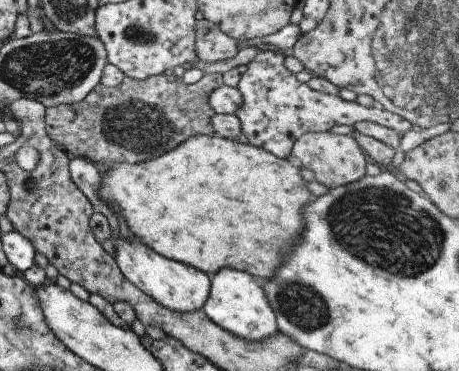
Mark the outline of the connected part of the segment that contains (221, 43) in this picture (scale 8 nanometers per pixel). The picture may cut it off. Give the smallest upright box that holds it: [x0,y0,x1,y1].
[195,18,237,63]

